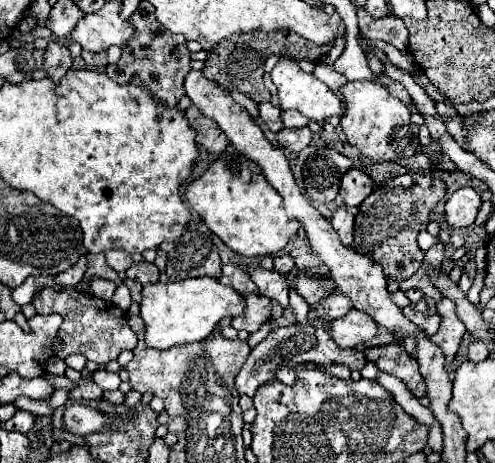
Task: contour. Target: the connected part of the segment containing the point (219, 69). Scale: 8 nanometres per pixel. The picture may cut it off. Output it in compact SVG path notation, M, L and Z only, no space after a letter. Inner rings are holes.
M279 30L279 32L249 32L249 34L239 34L239 36L229 36L227 40L221 40L207 56L205 60L205 68L203 74L209 80L215 80L219 86L223 86L225 90L239 90L245 96L249 96L255 104L267 102L271 98L269 90L263 86L263 62L271 56L271 54L285 54L291 58L307 58L311 62L321 60L329 50L333 48L333 44L311 44L311 40L303 40L299 34L295 32L287 32L287 30Z

